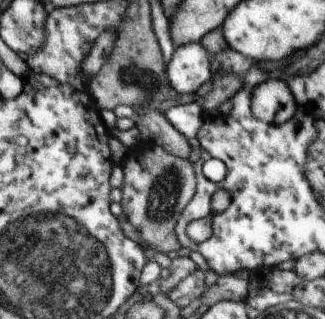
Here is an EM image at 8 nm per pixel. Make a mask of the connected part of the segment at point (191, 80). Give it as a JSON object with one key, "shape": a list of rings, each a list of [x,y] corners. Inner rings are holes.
{"shape":[[[200,42],[175,47],[174,50],[166,66],[169,83],[179,95],[191,97],[203,83],[213,79],[210,54]]]}

